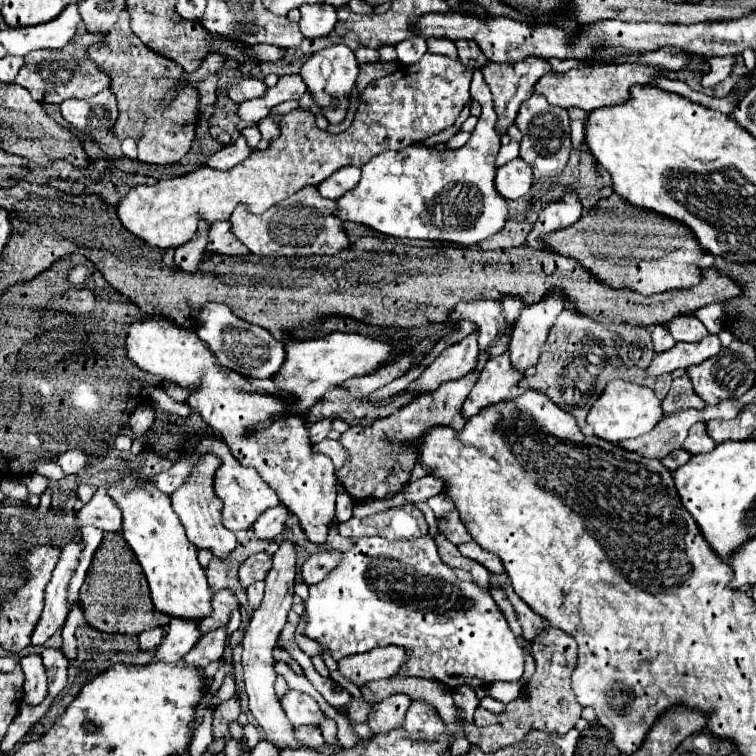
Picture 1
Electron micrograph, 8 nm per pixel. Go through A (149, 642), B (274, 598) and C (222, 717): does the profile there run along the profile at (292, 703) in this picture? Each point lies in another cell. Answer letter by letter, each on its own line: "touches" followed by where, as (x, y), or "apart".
A: apart
B: touches (286, 714)
C: apart

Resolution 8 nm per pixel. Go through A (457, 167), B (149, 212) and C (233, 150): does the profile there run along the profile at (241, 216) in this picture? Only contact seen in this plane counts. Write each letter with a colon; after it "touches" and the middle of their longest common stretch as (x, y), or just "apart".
A: touches (336, 213)
B: touches (272, 205)
C: apart

